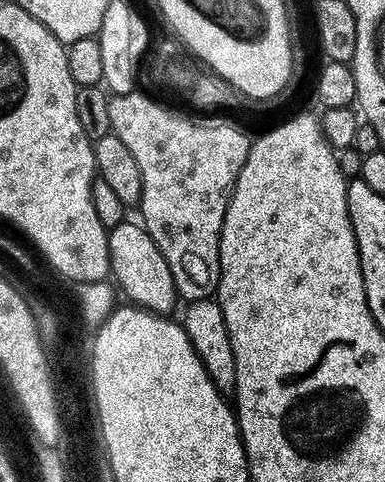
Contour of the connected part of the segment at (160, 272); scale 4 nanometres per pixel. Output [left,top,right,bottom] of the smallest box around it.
[107,220,177,315]

